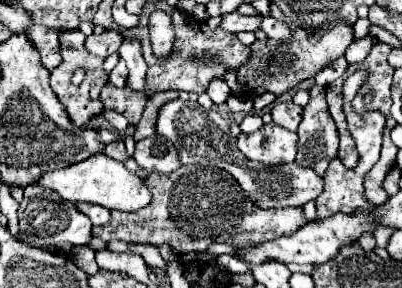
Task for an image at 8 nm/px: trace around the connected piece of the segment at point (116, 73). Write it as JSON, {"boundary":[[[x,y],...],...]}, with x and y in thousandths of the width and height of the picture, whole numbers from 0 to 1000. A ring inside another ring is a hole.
{"boundary":[[[301,201],[296,222],[276,243],[271,278],[276,278],[276,292],[286,292],[286,299],[296,299],[296,306],[306,306],[306,299],[316,292],[316,229],[306,222],[306,201]]]}

